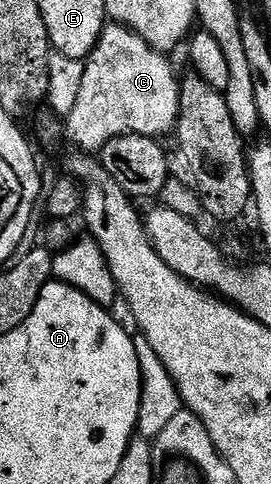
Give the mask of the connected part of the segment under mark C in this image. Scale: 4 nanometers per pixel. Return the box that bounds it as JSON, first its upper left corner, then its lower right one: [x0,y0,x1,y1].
[66,24,180,152]

